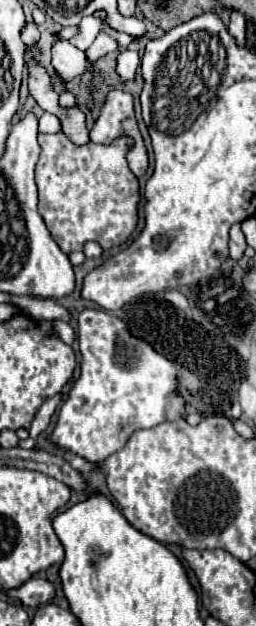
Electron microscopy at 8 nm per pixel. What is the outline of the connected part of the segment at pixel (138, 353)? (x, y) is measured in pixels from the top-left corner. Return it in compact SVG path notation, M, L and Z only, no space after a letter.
M85 309L77 319L77 343L81 351L81 375L71 387L69 397L59 411L57 423L49 433L49 441L57 449L99 465L111 453L123 449L137 429L149 429L161 421L177 421L185 415L185 399L177 391L179 373L175 363L157 353L147 341L131 335L127 321L99 309Z

